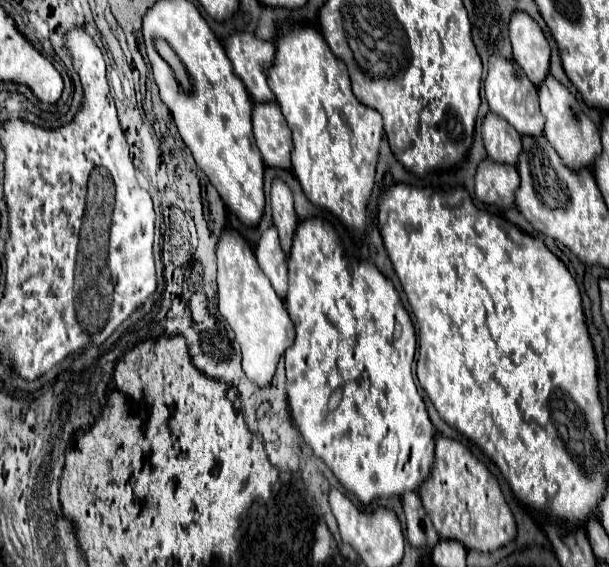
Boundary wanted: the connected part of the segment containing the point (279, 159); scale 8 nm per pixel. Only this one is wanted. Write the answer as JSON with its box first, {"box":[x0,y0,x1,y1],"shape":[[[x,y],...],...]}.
{"box":[252,101,292,169],"shape":[[[274,101],[254,103],[252,127],[264,163],[268,167],[290,169],[292,135],[286,119],[280,113],[280,107]]]}

